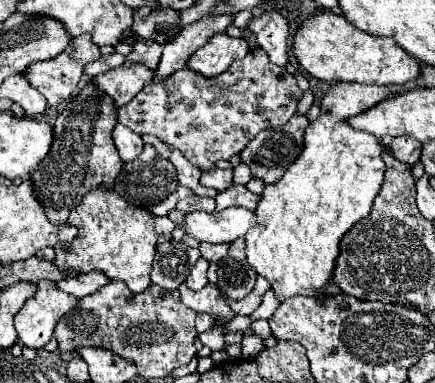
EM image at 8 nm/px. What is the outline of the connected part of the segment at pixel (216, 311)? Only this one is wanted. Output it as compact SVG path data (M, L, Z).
M207 283L201 291L191 291L187 285L179 285L179 293L181 301L197 313L209 313L215 319L225 322L231 321L236 316L229 303L223 299L221 291L211 283Z

